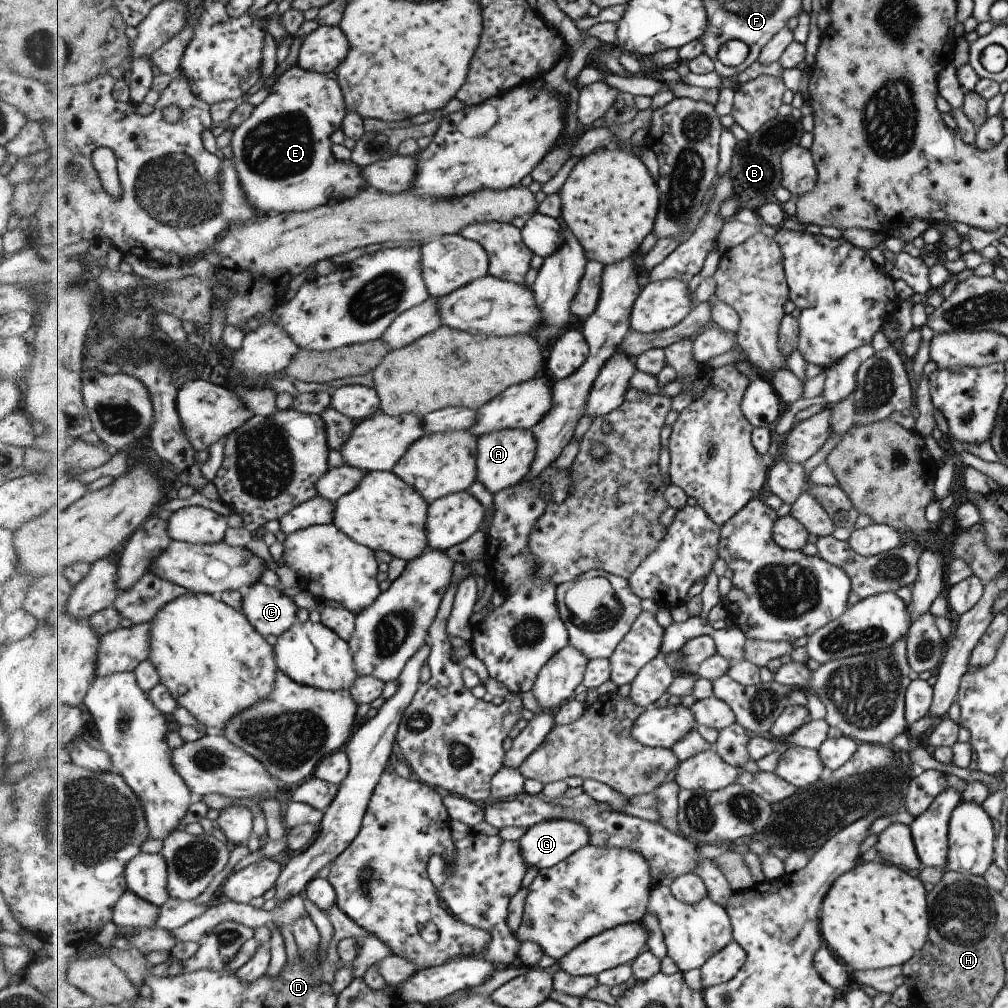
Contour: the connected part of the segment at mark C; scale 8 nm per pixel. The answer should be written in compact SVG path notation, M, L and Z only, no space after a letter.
M261 582L251 585L244 596L242 611L250 623L264 637L280 637L294 626L298 604L282 592L280 587L269 587Z

